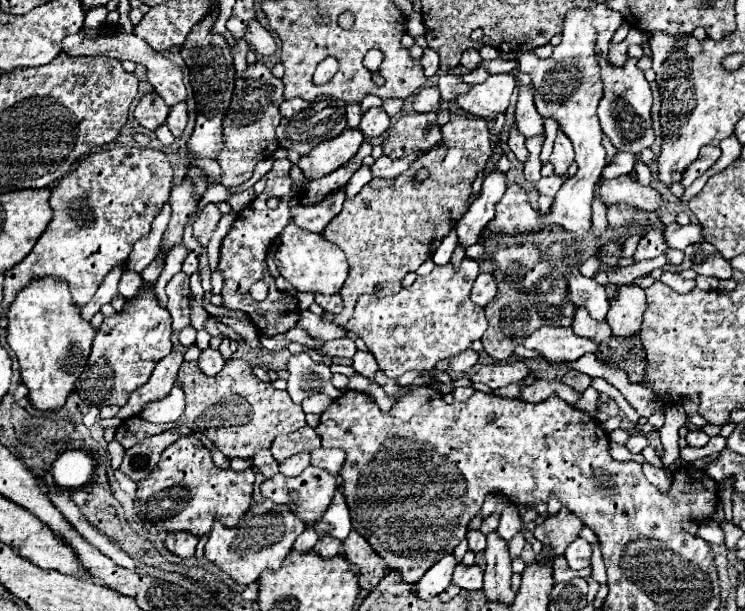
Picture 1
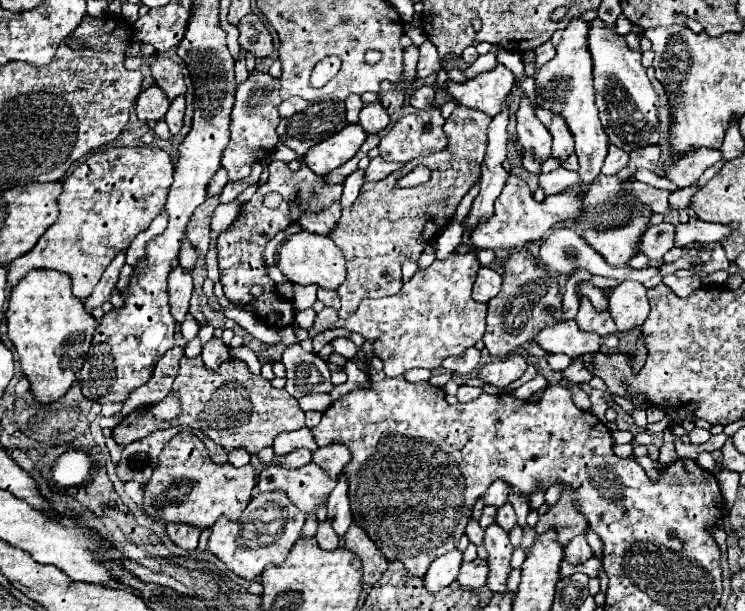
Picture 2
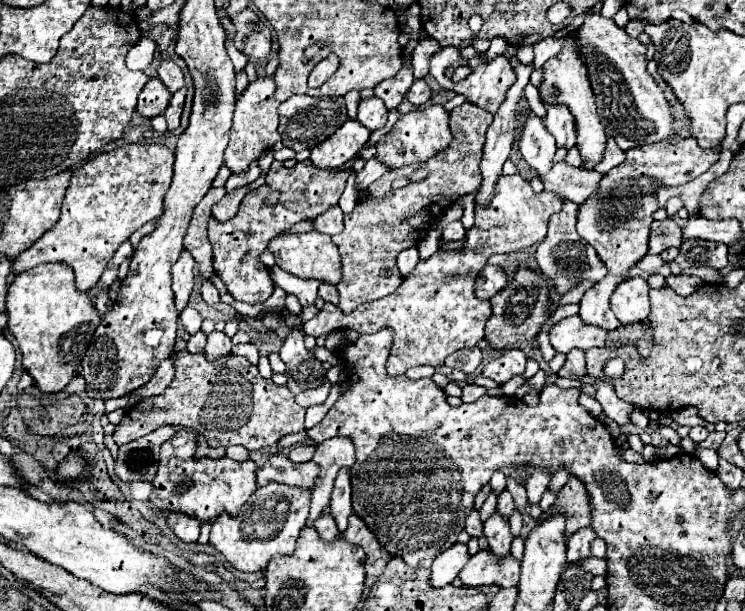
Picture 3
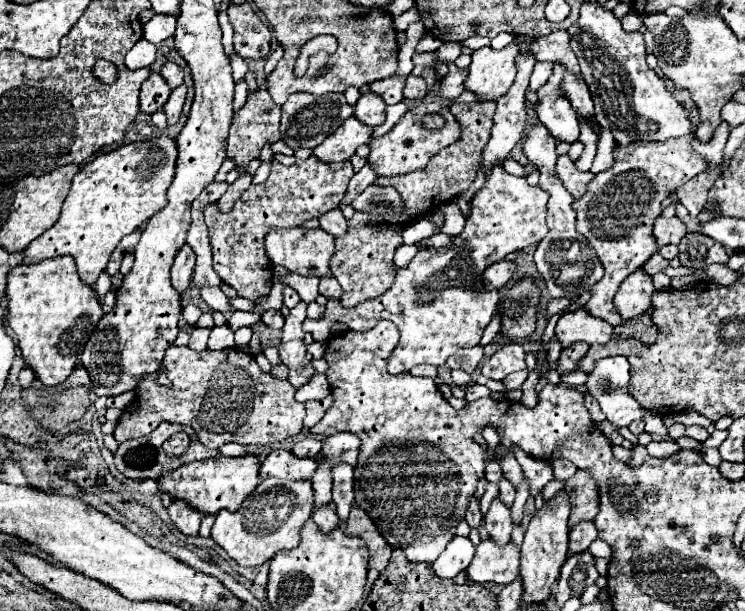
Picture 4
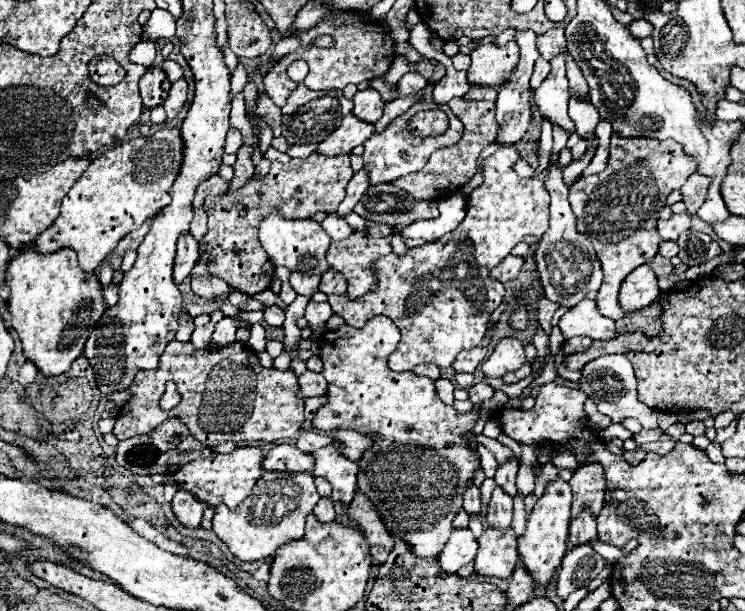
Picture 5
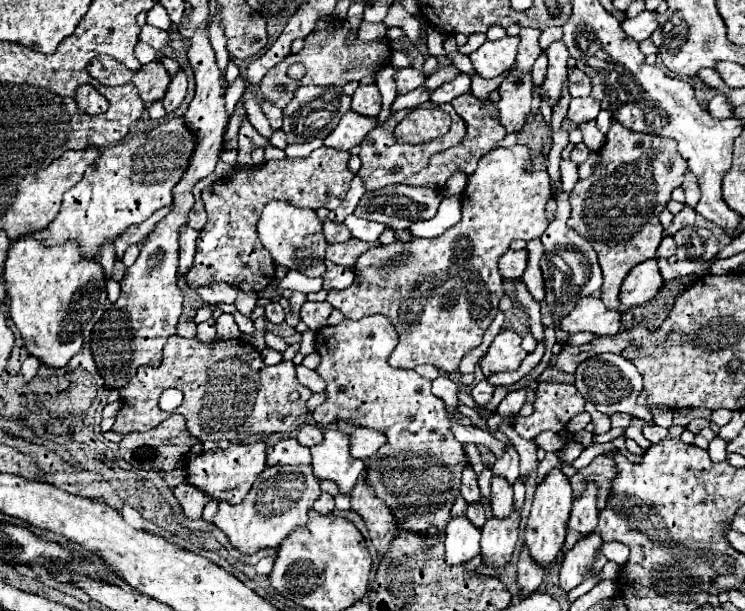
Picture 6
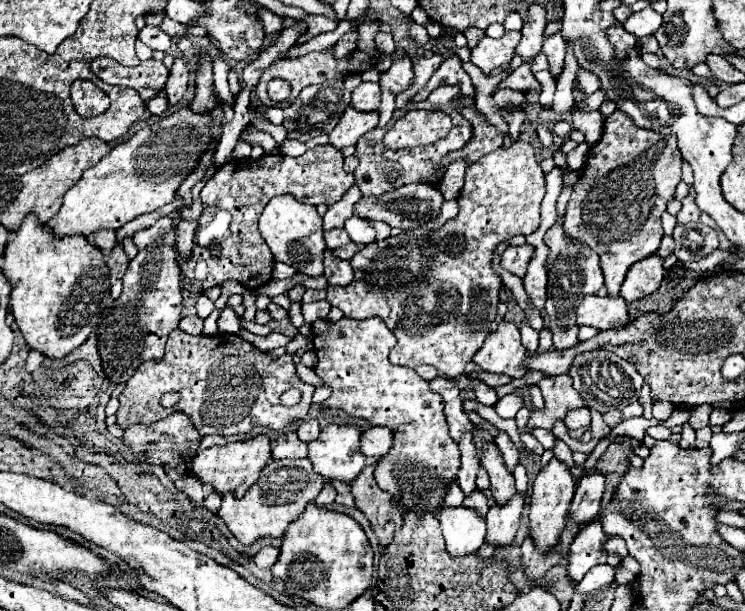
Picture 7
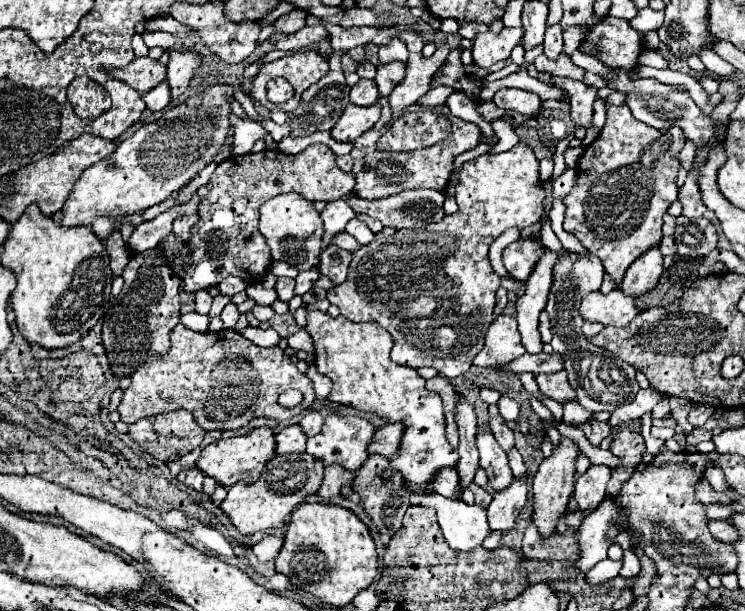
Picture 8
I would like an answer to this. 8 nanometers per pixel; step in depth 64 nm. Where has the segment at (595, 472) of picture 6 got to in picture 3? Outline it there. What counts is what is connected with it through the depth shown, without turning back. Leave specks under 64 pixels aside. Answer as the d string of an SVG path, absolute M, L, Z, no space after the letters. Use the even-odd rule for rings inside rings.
M572 476L564 488L558 492L558 500L548 512L564 512L566 514L566 536L576 530L590 526L592 522L592 504L586 490L586 484Z

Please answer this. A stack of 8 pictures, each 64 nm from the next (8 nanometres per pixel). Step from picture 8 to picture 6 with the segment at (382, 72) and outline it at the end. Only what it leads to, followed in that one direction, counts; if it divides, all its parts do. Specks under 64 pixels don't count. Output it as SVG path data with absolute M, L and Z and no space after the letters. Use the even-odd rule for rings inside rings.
M408 66L408 68L396 68L394 80L396 80L398 94L408 94L408 92L416 90L418 86L422 86L422 82L424 82L426 78L424 78L424 74L422 74L420 70Z

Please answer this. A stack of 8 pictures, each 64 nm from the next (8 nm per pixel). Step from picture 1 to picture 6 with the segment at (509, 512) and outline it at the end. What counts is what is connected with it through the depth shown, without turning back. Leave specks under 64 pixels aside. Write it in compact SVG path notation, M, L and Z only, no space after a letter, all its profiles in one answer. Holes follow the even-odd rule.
M508 444L506 452L494 462L494 466L496 466L496 472L500 472L500 476L508 476L508 482L514 484L518 478L518 468L520 468L516 448Z

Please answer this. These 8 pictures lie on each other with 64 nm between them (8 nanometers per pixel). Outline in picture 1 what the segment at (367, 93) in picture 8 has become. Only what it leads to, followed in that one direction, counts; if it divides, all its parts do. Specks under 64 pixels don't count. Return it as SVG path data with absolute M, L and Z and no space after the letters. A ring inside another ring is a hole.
M370 108L368 112L362 114L362 122L360 122L360 130L362 134L366 134L368 138L372 136L380 136L388 130L390 126L390 118L382 108Z

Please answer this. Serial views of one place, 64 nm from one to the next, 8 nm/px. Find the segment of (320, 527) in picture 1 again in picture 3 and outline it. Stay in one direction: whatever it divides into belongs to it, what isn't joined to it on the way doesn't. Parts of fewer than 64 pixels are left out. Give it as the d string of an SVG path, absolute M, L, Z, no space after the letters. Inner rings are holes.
M340 468L330 502L330 514L336 518L338 530L344 532L348 516L352 514L352 486L350 486L350 468Z

